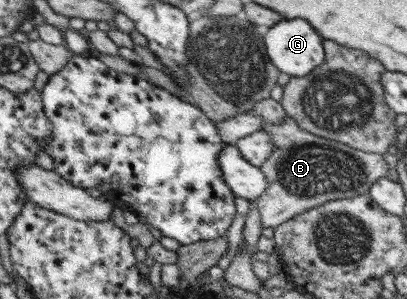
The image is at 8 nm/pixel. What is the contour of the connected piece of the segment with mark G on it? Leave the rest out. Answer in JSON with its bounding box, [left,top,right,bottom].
[263,18,325,77]

